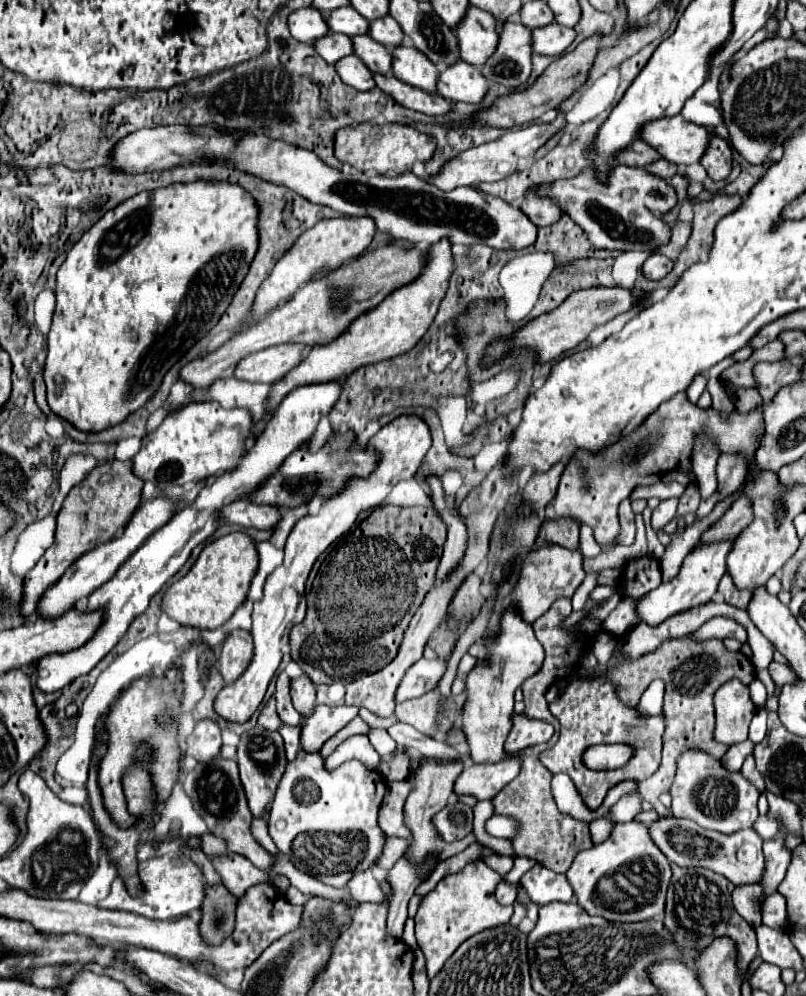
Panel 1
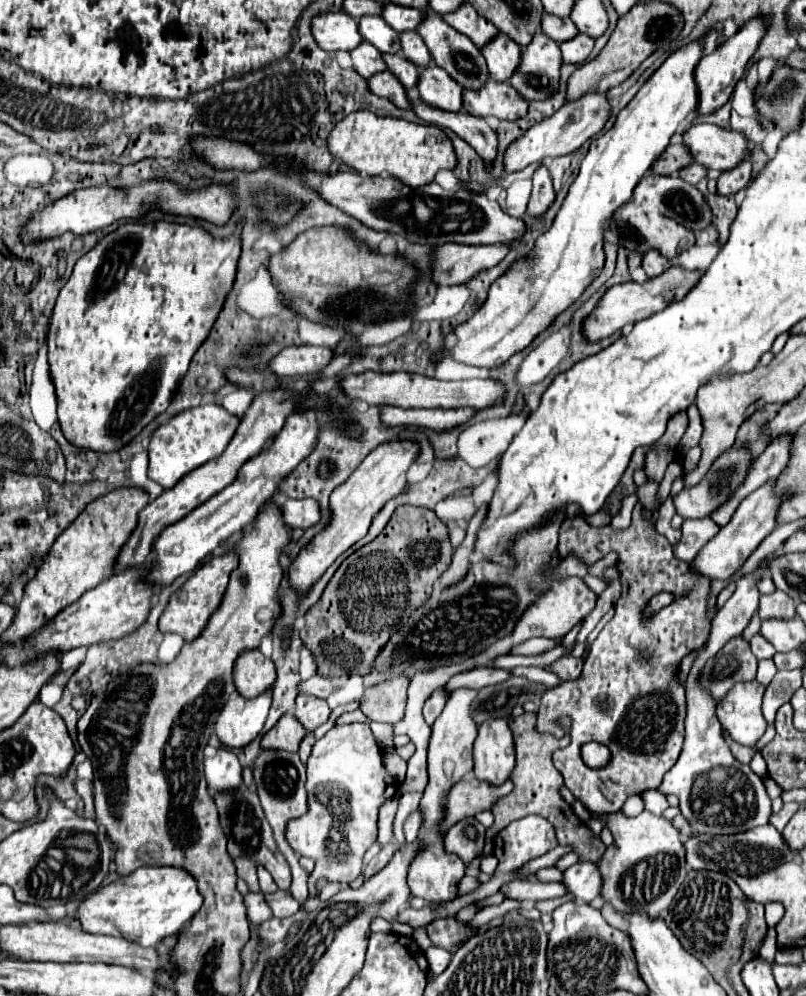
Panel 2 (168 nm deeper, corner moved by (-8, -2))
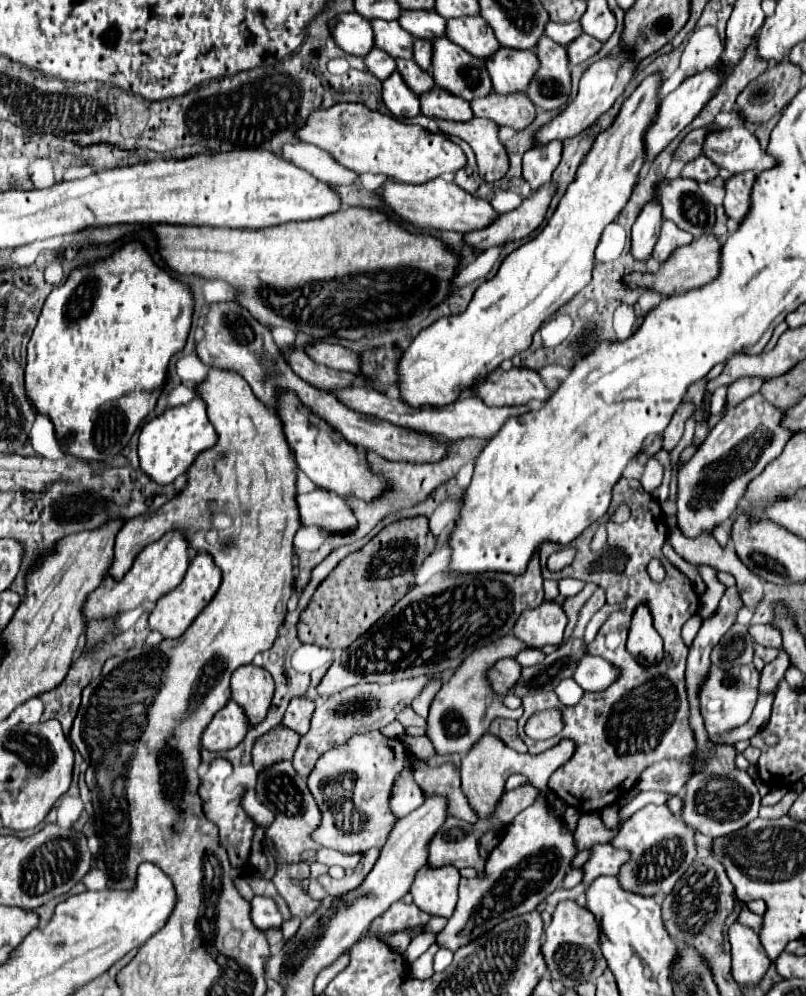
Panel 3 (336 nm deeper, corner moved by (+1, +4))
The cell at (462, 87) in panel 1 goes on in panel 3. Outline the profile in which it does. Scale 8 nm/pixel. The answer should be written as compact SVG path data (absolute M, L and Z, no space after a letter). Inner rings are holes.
M493 91L493 95L473 99L471 107L475 117L493 119L495 123L507 125L515 131L523 131L537 117L537 107L531 103L531 99L525 93L497 95Z

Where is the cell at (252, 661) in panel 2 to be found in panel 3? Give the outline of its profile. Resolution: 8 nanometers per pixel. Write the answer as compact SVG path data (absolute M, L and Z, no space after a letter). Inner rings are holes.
M245 665L239 667L231 677L233 701L245 711L249 727L259 725L267 717L273 693L275 681L261 667Z

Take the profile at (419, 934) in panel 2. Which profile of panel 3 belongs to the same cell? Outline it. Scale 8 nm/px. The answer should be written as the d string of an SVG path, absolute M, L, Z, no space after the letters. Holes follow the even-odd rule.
M433 943L411 964L412 972L417 979L425 980L433 975L433 958L439 949L437 943Z

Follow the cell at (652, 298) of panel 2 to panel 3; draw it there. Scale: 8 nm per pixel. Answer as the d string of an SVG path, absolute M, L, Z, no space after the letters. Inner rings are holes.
M703 235L703 237L695 239L693 243L689 243L685 247L679 247L671 255L671 259L667 263L663 263L657 271L653 271L653 273L633 273L633 275L627 275L625 281L631 287L643 285L643 287L649 287L649 289L657 289L657 291L661 291L665 295L683 293L683 291L707 285L713 279L717 279L719 267L721 267L721 243L719 243L719 239L715 235Z

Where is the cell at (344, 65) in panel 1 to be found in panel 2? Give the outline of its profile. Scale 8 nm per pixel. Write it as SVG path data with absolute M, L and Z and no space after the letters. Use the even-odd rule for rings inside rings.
M388 71L374 73L370 79L366 79L366 83L374 95L390 99L396 107L410 109L410 103L406 99L406 89L400 85L400 81L392 73L388 73Z

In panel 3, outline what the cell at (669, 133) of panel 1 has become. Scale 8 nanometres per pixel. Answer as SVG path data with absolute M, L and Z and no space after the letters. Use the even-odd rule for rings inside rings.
M745 125L719 129L707 135L703 153L713 159L719 167L731 171L733 175L743 171L767 171L777 165L777 159L769 155L755 137L753 129Z

